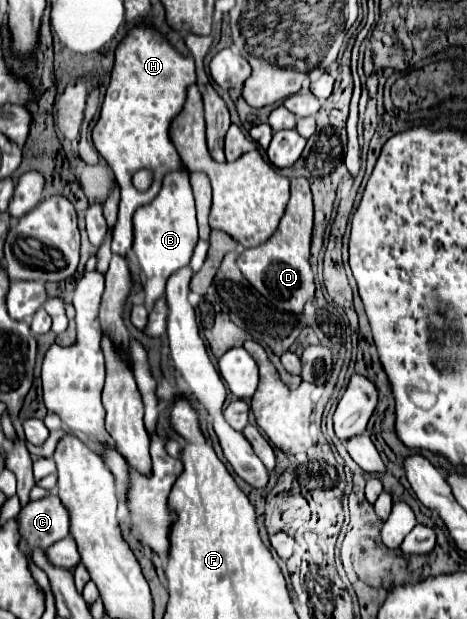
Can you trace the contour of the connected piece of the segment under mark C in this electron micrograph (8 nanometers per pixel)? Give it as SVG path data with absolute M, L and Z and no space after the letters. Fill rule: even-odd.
M50 495L30 501L18 515L18 527L22 533L20 549L28 557L32 545L50 547L70 535L70 513L56 495Z

